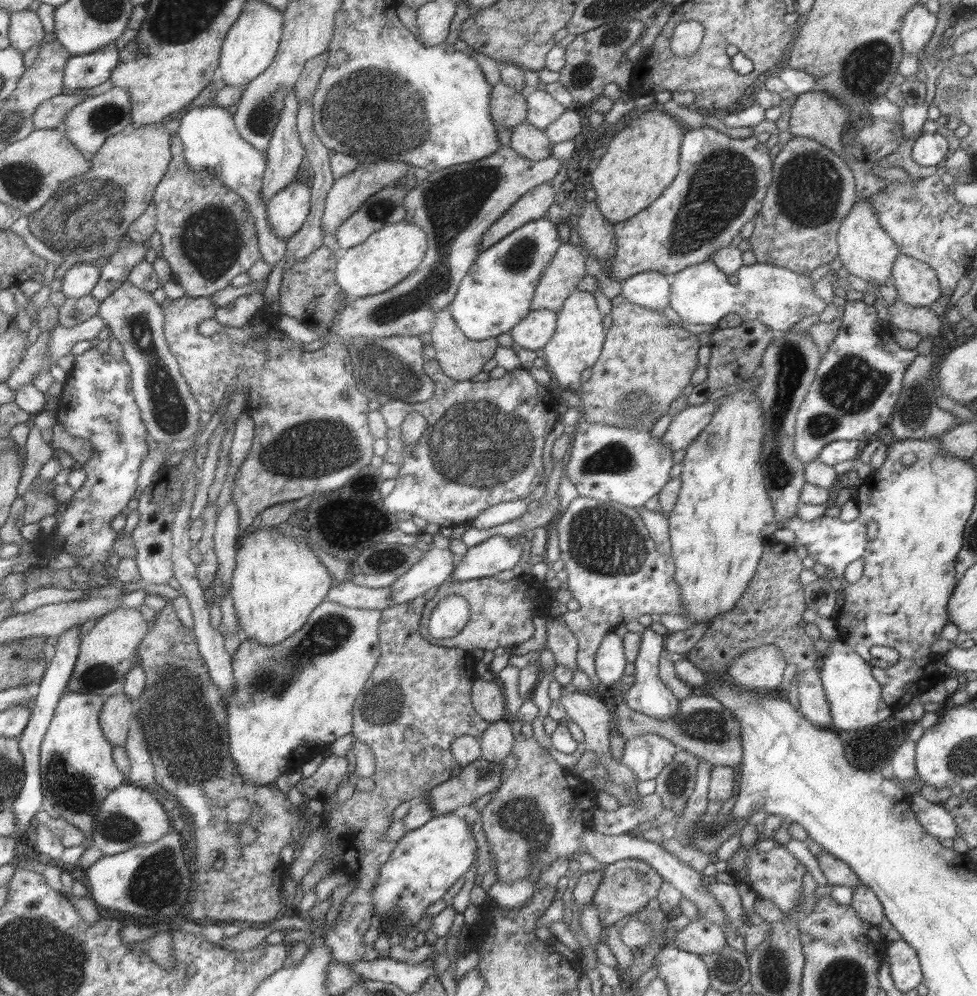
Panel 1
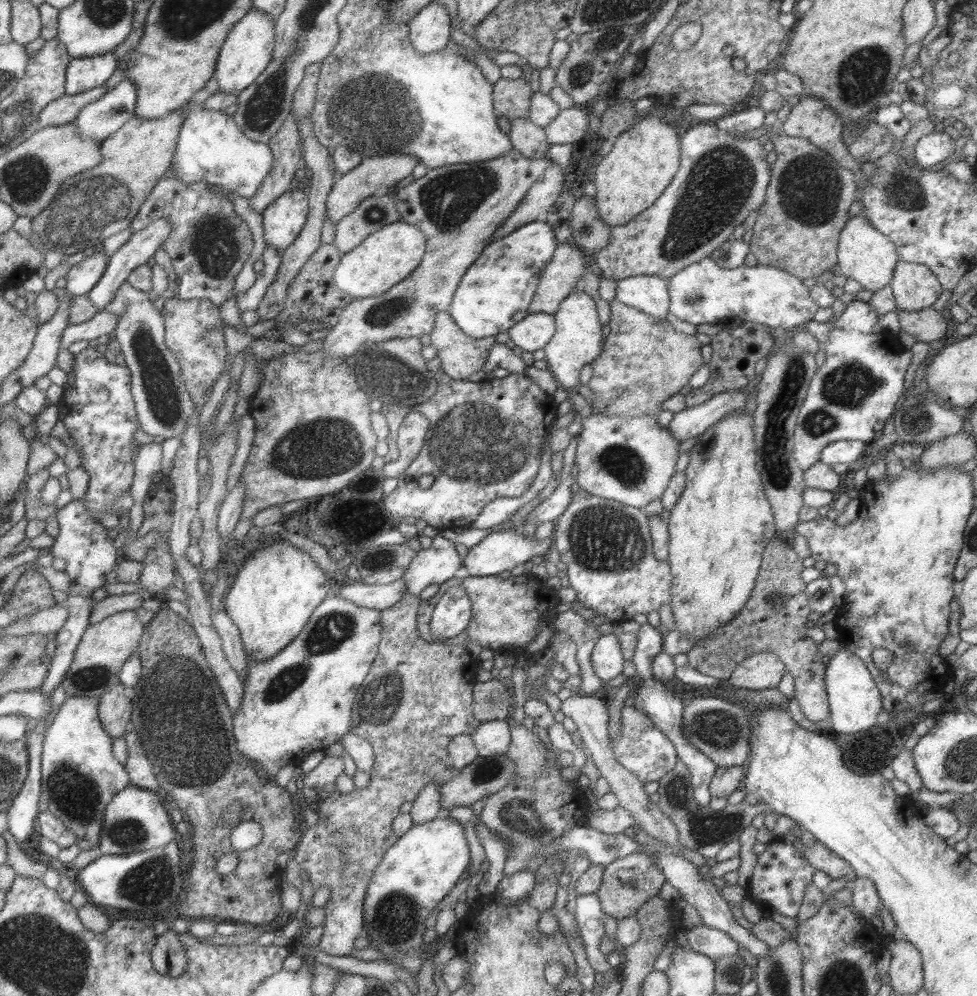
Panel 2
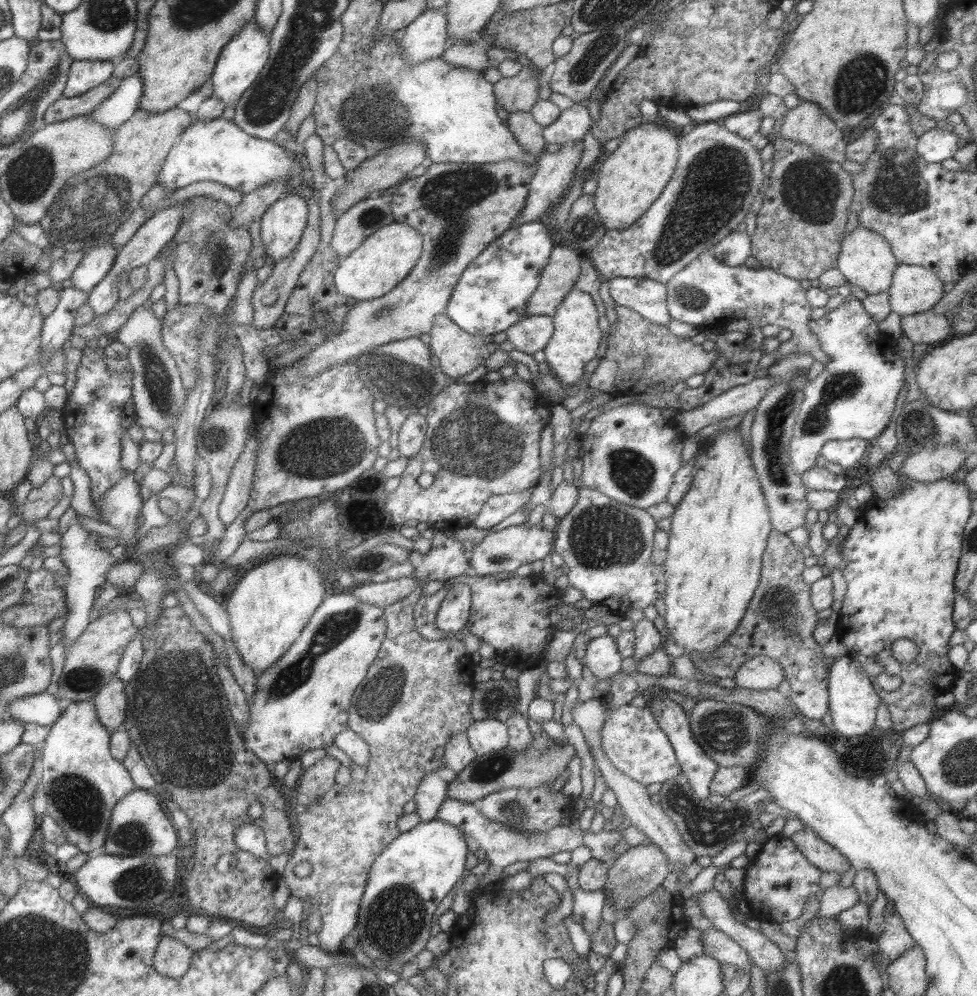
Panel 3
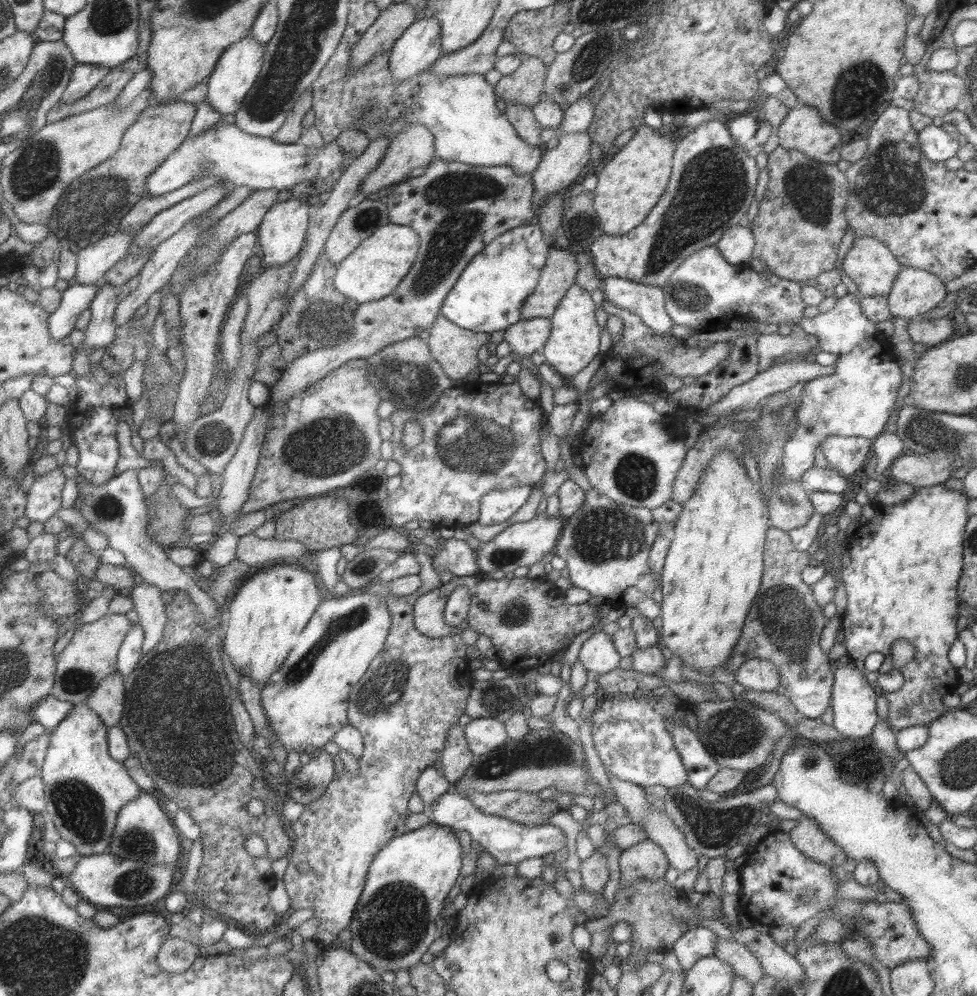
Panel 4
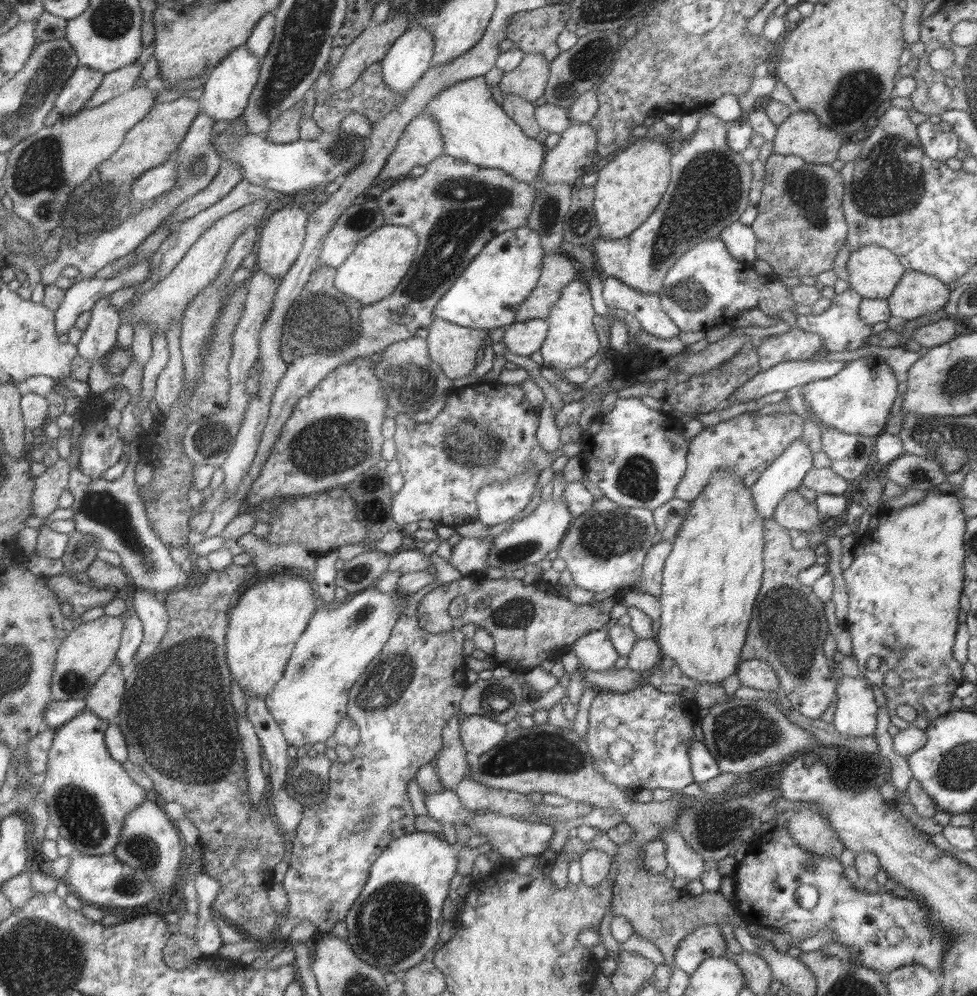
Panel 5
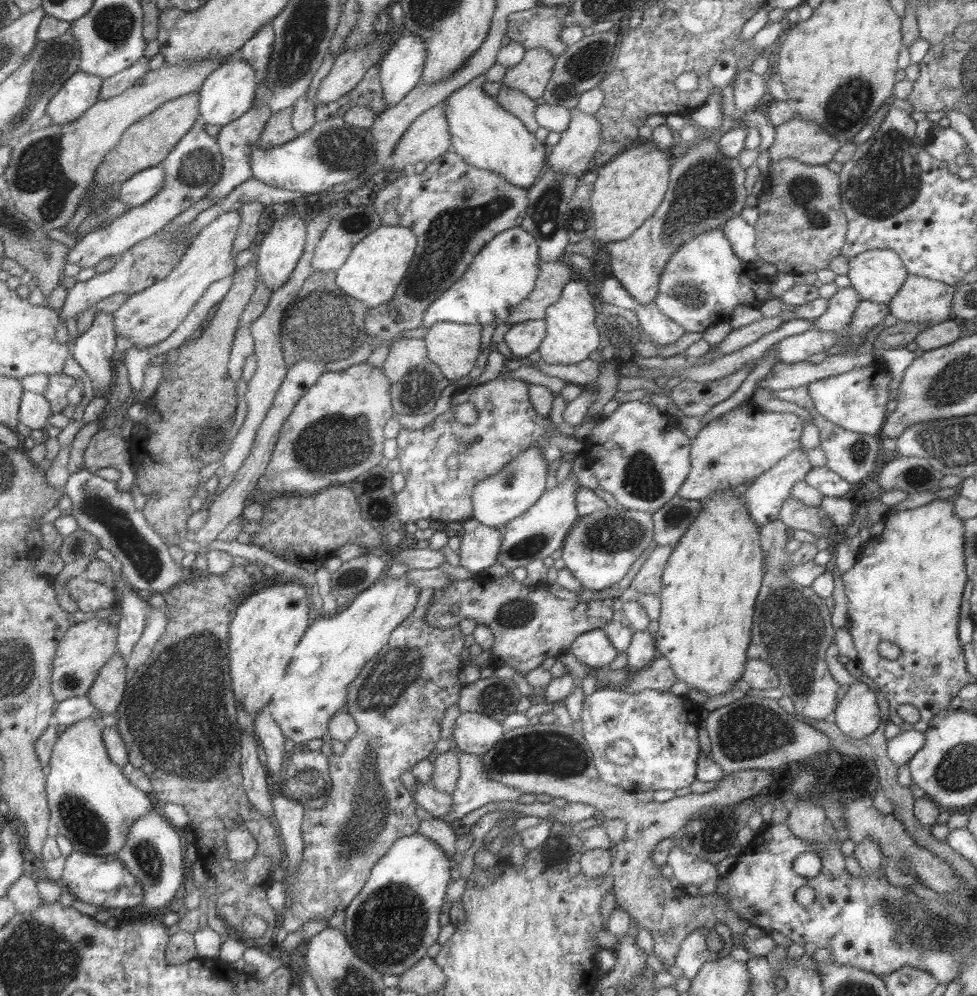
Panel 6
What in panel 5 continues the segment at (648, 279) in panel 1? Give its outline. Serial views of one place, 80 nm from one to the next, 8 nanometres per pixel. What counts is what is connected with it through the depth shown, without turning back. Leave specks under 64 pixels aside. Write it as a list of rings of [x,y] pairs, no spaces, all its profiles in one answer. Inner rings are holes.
[[[602,277],[602,298],[607,307],[615,307],[631,313],[640,322],[641,328],[655,338],[671,338],[680,331],[676,324],[663,312],[658,293],[641,293],[633,288],[627,288],[617,277]]]

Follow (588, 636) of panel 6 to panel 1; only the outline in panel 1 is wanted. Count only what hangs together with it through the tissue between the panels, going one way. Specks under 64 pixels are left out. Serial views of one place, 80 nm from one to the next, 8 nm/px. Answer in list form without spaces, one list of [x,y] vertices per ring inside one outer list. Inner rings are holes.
[[[610,633],[599,643],[594,656],[594,669],[601,688],[618,686],[625,664],[622,637]]]

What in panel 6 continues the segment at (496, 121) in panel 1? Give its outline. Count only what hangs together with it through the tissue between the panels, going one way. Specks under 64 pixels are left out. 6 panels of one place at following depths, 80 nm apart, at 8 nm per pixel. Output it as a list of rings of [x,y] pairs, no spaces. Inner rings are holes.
[[[543,48],[525,51],[517,65],[507,69],[501,83],[507,89],[519,90],[535,100],[542,96],[547,82],[551,79],[556,57]]]

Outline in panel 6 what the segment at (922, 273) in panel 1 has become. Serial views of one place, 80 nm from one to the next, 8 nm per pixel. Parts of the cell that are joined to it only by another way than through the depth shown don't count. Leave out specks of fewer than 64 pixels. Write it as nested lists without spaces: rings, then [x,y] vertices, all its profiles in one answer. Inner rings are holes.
[[[908,273],[904,284],[888,302],[888,312],[903,322],[927,321],[934,325],[953,318],[949,312],[955,286]]]

